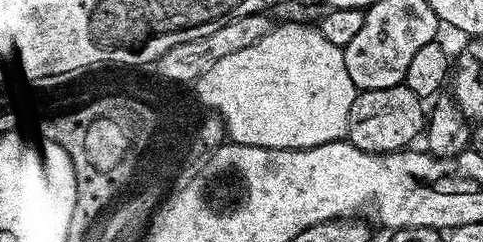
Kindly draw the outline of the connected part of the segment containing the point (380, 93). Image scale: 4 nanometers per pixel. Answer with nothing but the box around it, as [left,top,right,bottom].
[345,83,428,153]

